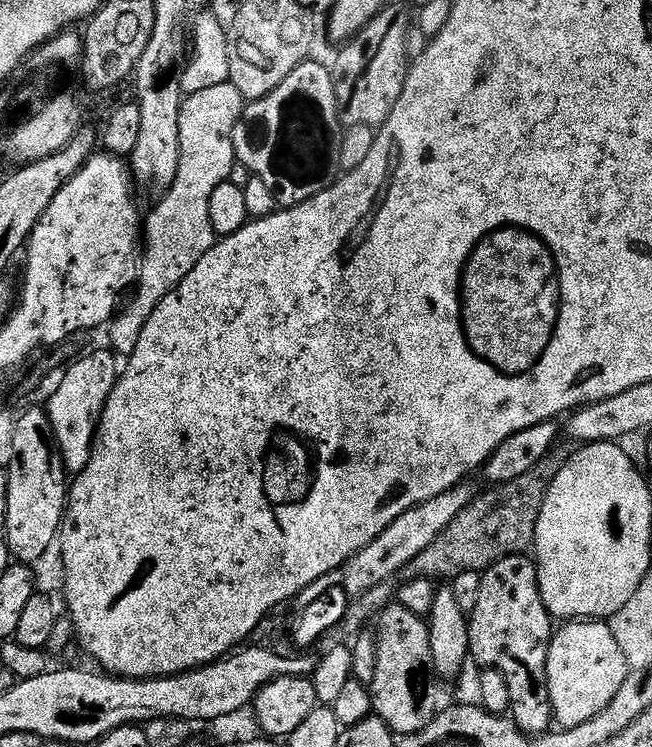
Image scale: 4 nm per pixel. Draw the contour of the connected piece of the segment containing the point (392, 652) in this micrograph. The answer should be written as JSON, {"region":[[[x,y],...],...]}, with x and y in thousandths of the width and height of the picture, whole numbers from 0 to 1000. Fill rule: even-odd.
{"region":[[[603,806],[583,821],[581,835],[583,843],[574,849],[578,896],[567,917],[572,954],[603,972],[649,972],[666,967],[666,961],[690,945],[690,937],[681,922],[686,921],[683,912],[675,909],[666,892],[656,830]]]}

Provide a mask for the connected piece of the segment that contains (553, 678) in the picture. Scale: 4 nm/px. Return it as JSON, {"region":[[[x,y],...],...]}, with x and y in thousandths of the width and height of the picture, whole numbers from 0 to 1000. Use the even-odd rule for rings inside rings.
{"region":[[[903,827],[854,839],[840,871],[840,928],[851,968],[868,976],[905,967],[911,956],[936,945],[965,901],[960,877],[933,833]]]}

